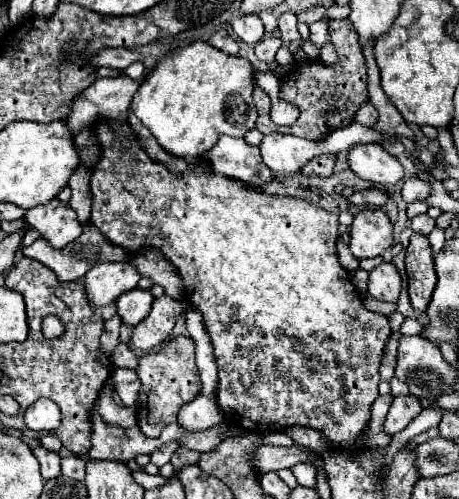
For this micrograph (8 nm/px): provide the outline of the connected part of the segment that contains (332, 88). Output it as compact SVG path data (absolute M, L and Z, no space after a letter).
M332 20L330 36L332 36L334 48L340 52L340 64L336 68L326 68L320 62L302 62L282 80L280 100L290 102L290 104L298 106L298 110L300 110L300 116L292 126L274 124L270 118L270 96L260 86L254 88L254 104L258 110L256 128L262 134L282 132L282 134L312 138L312 136L328 134L336 128L352 124L356 110L360 108L360 104L364 100L368 100L368 88L366 88L366 70L368 68L366 68L362 50L356 44L356 36L352 36L352 28L348 28L348 20Z

